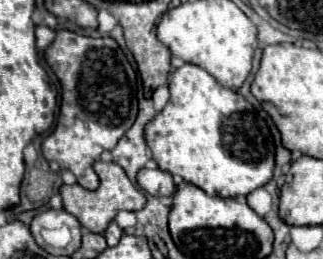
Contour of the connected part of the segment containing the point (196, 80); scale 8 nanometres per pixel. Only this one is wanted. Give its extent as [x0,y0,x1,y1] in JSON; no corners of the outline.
[145,63,275,197]

